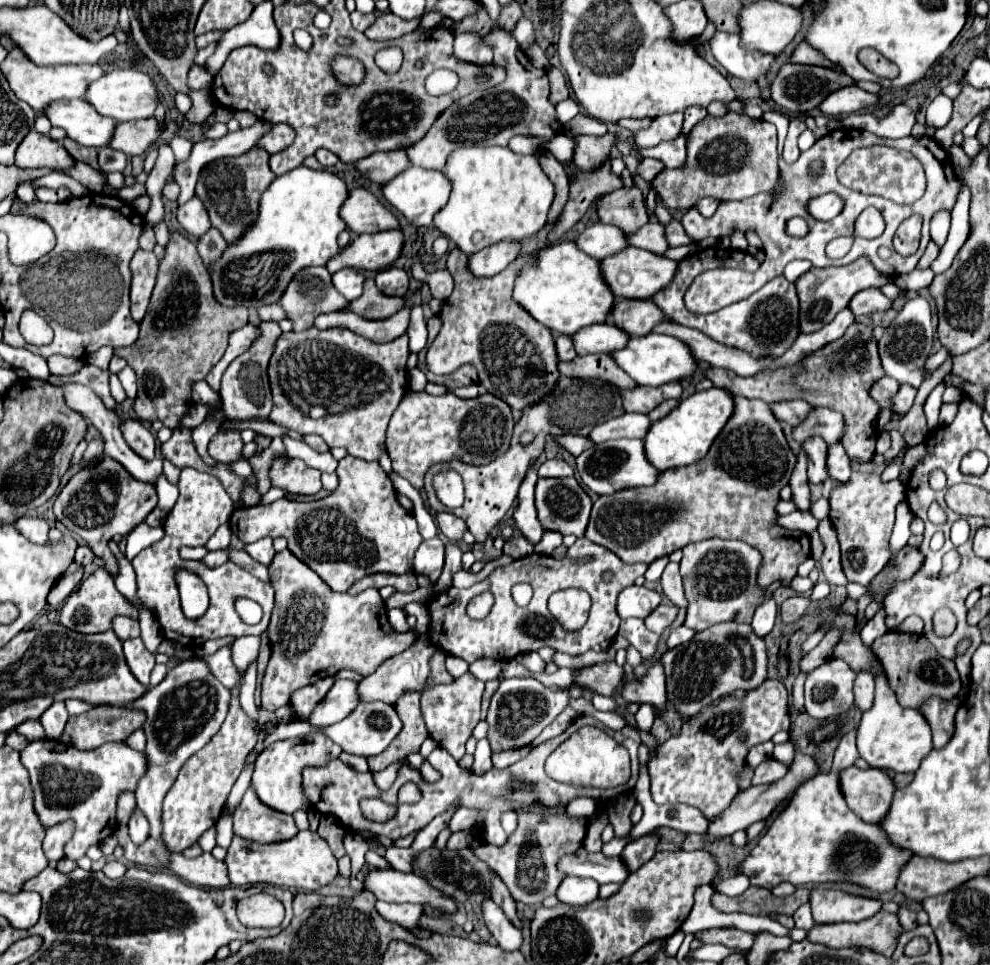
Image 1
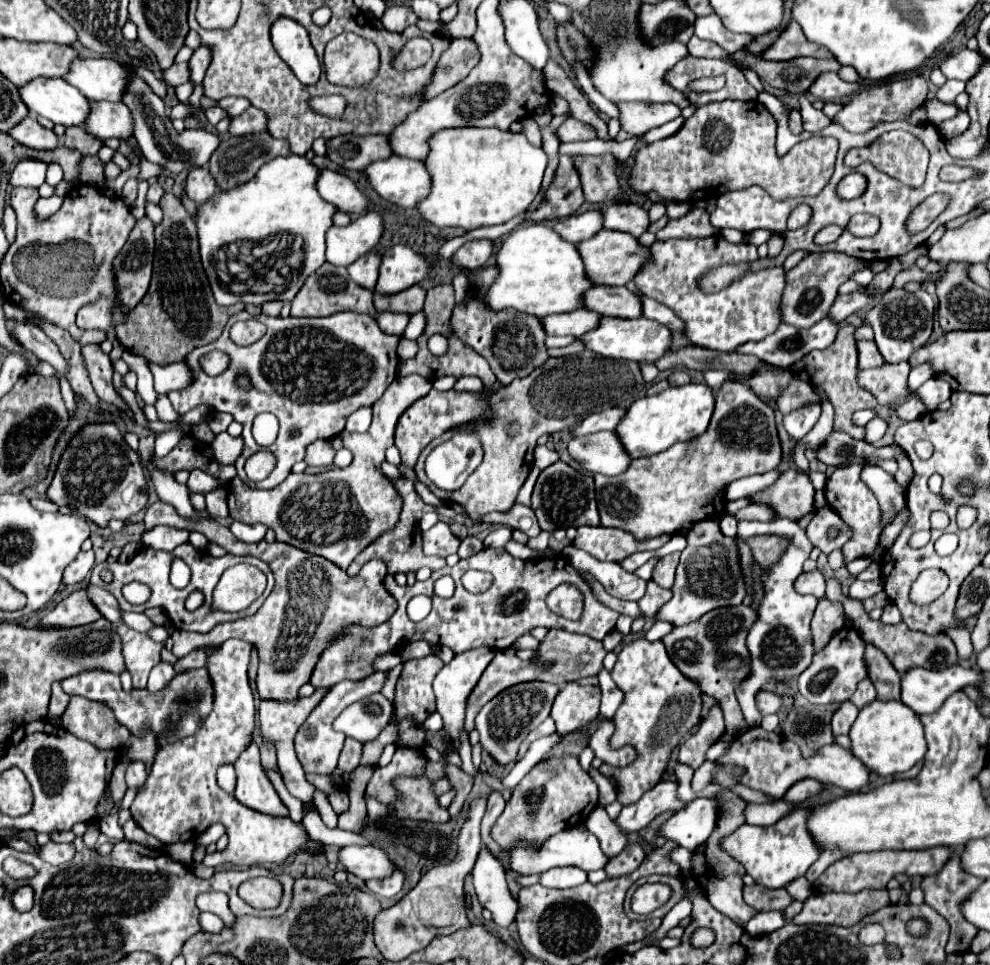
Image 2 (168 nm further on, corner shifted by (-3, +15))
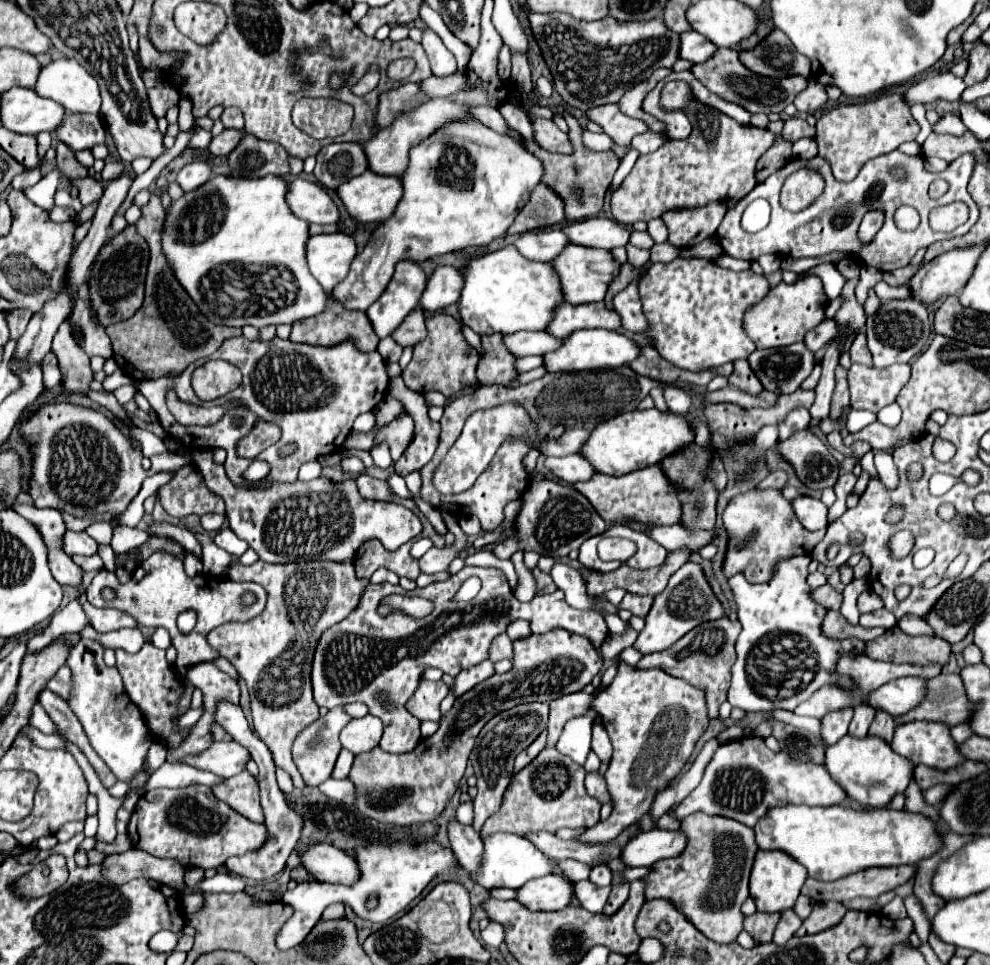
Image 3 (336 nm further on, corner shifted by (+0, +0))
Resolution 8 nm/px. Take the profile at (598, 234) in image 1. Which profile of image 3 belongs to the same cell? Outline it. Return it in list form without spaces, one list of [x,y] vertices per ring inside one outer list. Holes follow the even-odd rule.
[[[547,230],[547,232],[525,232],[521,234],[513,246],[521,256],[527,260],[537,260],[537,262],[551,262],[561,248],[565,248],[569,242],[565,240],[565,234],[559,230]]]

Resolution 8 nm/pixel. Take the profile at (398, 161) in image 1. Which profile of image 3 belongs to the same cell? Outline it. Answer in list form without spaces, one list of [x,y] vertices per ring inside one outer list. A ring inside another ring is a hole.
[[[329,144],[317,154],[317,166],[313,170],[317,182],[335,190],[347,178],[353,178],[367,170],[367,160],[361,144]]]

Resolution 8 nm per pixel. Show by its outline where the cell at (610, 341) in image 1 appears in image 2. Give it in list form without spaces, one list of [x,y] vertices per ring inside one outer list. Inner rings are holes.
[[[576,309],[572,313],[564,315],[552,315],[542,319],[546,333],[548,335],[572,335],[572,337],[582,337],[588,331],[594,331],[600,325],[600,313],[592,309]]]

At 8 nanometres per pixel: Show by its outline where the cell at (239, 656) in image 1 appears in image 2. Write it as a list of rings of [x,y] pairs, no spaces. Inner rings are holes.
[[[228,639],[218,653],[214,653],[206,667],[216,685],[216,705],[200,731],[184,741],[176,741],[162,749],[150,769],[148,785],[134,799],[130,813],[132,819],[150,835],[162,843],[190,841],[204,833],[212,823],[222,823],[232,843],[232,855],[228,865],[244,867],[258,863],[286,863],[296,853],[318,855],[324,851],[320,841],[310,839],[302,823],[290,817],[272,817],[256,813],[240,805],[232,795],[224,793],[216,783],[216,771],[220,765],[234,763],[240,753],[252,743],[256,731],[256,707],[254,695],[248,683],[248,663],[252,645],[242,639]]]

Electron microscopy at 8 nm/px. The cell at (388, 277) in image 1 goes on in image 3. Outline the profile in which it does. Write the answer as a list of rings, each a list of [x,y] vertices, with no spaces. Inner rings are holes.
[[[413,262],[397,264],[389,288],[365,312],[379,338],[391,336],[393,330],[399,328],[401,322],[407,318],[407,314],[415,310],[417,300],[425,290],[425,280],[427,274],[421,270],[421,266]]]

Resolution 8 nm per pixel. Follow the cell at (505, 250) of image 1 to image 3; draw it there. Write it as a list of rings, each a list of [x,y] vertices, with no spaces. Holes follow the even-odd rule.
[[[437,266],[427,278],[427,286],[419,298],[417,308],[423,312],[439,312],[457,302],[461,292],[461,270],[453,266]]]

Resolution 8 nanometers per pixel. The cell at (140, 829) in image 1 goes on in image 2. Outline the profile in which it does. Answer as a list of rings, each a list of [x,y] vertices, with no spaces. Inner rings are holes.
[[[132,761],[128,771],[126,771],[128,787],[132,787],[136,791],[142,791],[146,787],[146,779],[148,779],[148,771],[146,771],[144,763],[142,761]]]

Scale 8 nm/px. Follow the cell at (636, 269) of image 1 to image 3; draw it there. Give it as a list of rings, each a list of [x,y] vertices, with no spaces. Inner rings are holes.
[[[569,244],[563,248],[555,258],[553,258],[553,268],[561,284],[561,294],[563,300],[569,304],[589,304],[589,302],[601,302],[607,294],[607,288],[611,280],[619,272],[619,264],[613,260],[611,252],[605,250],[595,250],[595,248],[585,248],[585,246],[573,246]]]

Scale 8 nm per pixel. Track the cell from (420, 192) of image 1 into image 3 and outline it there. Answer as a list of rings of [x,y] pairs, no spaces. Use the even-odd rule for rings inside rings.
[[[363,172],[355,178],[349,178],[337,188],[337,196],[347,208],[349,216],[357,222],[381,222],[393,214],[397,200],[401,200],[401,182],[397,176],[381,176],[375,172]]]

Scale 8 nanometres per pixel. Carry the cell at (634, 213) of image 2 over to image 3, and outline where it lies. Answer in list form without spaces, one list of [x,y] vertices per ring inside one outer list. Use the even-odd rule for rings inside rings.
[[[585,218],[579,222],[571,222],[561,228],[571,244],[589,246],[589,248],[617,248],[627,246],[629,230],[615,220],[609,218]]]

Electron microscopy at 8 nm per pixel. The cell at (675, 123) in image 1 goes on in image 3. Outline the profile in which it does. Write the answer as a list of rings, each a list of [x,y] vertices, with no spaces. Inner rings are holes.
[[[605,104],[605,106],[597,106],[585,112],[587,118],[595,124],[599,124],[603,128],[605,134],[609,134],[617,146],[627,146],[631,144],[631,138],[635,134],[641,134],[647,130],[645,122],[637,120],[637,118],[629,118],[625,116],[617,104]]]

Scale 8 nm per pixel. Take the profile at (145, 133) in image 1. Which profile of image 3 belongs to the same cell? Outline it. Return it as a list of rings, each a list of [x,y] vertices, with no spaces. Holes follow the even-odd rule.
[[[65,114],[55,134],[71,150],[89,150],[105,142],[105,126],[97,114]]]

